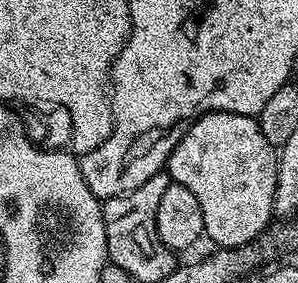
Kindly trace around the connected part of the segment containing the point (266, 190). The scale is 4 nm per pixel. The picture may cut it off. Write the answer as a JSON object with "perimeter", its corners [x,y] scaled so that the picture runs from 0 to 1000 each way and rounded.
{"perimeter":[[[708,392],[651,424],[560,558],[554,601],[574,622],[577,647],[621,654],[661,696],[685,767],[691,841],[708,841],[725,876],[815,873],[829,859],[856,859],[899,813],[896,784],[923,746],[936,555],[930,523],[889,498],[889,470],[876,470],[859,410]]]}

